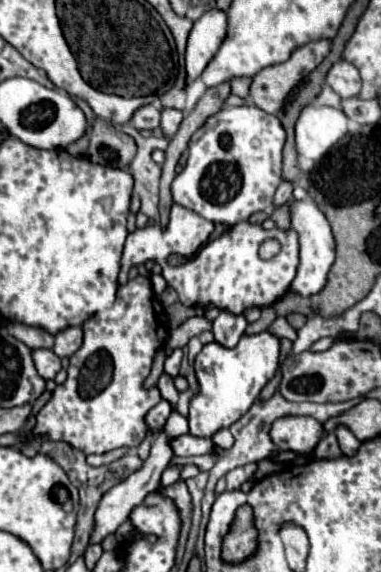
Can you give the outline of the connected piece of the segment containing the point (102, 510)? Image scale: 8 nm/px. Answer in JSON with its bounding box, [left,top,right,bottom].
[91,410,189,542]

